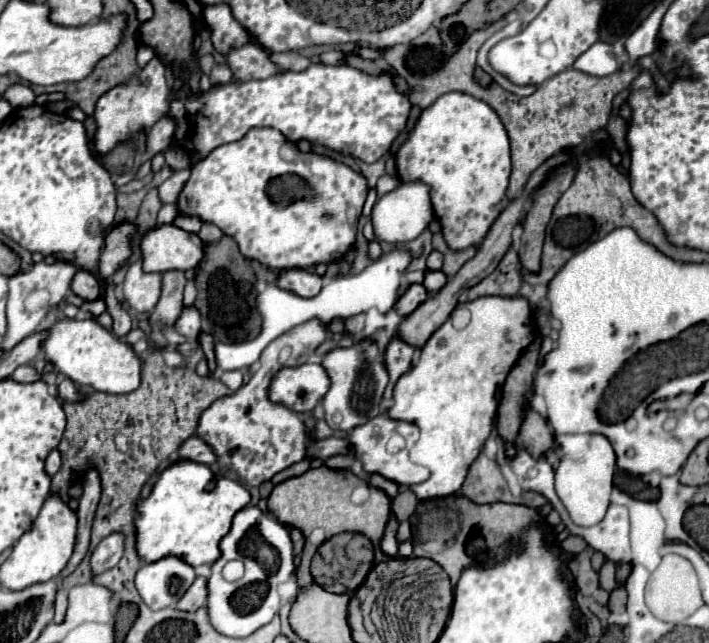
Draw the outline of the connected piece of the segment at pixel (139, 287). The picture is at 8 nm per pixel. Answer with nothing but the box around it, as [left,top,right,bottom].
[123,262,161,312]

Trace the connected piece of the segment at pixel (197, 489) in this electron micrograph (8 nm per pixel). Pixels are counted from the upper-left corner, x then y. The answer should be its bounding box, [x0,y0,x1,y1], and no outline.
[135,460,251,566]

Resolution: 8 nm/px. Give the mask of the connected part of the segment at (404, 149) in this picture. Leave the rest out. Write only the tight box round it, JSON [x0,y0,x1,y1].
[397,92,511,250]

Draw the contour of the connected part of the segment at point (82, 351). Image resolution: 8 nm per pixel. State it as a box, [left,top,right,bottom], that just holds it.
[41,316,141,394]

